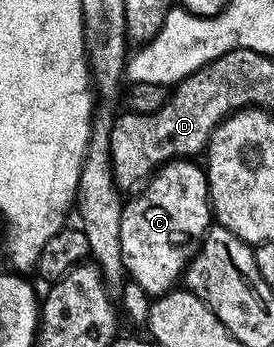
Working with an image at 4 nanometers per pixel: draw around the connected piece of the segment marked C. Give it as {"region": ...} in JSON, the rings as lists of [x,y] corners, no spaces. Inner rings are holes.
{"region":[[[196,160],[168,161],[145,182],[140,191],[134,192],[130,197],[133,198],[130,201],[126,200],[121,206],[121,222],[119,223],[119,243],[125,272],[132,281],[139,283],[143,291],[150,295],[170,292],[182,280],[184,271],[189,266],[189,260],[195,256],[202,237],[211,228],[209,178]]]}

